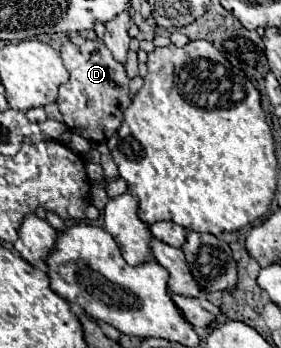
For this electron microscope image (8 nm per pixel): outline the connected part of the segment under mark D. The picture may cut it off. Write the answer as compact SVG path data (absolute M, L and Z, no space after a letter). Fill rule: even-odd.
M87 40L83 46L65 42L61 46L61 58L71 74L69 82L59 88L57 98L63 122L69 126L71 132L91 140L93 144L107 142L119 130L123 112L131 104L129 78L125 74L125 68L117 64L117 60L113 60L111 52L101 40Z

